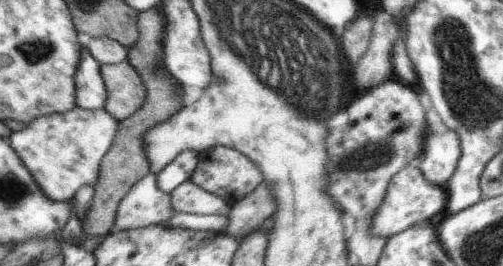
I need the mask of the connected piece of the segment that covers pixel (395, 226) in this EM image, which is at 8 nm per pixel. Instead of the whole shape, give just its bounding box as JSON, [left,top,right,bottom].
[369,163,448,240]

